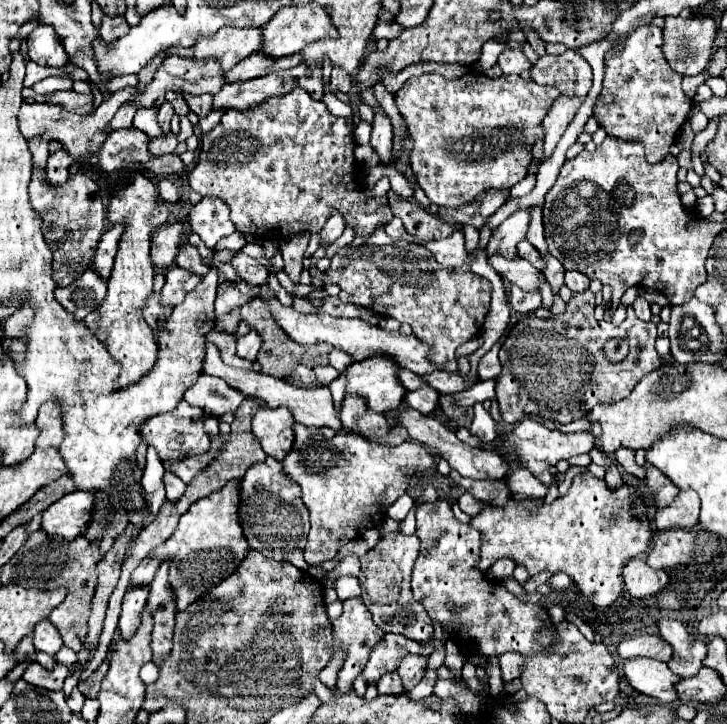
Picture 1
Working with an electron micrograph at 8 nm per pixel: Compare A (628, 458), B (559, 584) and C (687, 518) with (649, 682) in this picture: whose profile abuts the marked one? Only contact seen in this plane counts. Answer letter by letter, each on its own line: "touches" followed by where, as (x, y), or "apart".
A: apart
B: apart
C: apart

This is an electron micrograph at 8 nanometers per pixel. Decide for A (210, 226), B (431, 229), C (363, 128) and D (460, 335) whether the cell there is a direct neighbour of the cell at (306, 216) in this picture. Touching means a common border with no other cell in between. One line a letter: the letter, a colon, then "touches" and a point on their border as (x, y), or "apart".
A: touches (226, 205)
B: touches (389, 206)
C: touches (353, 137)
D: touches (370, 234)

